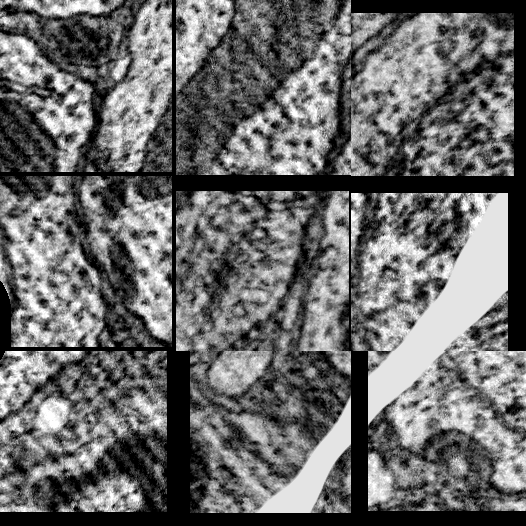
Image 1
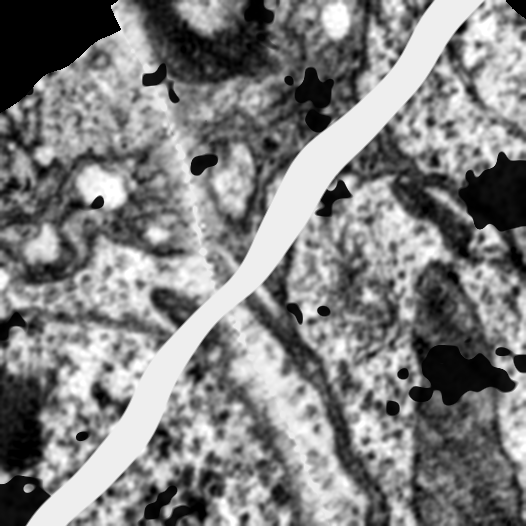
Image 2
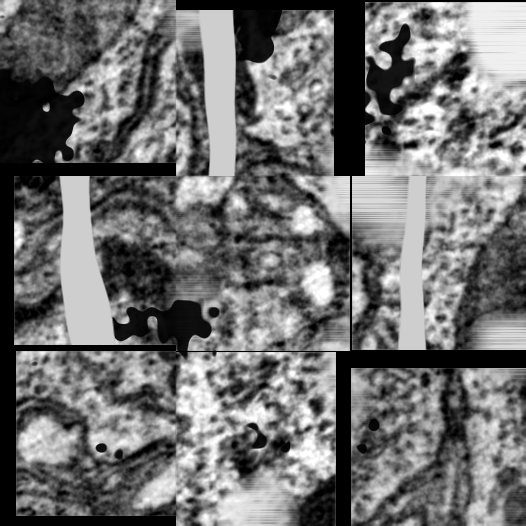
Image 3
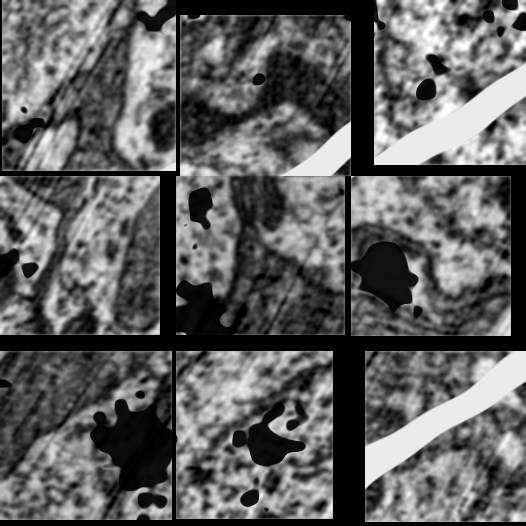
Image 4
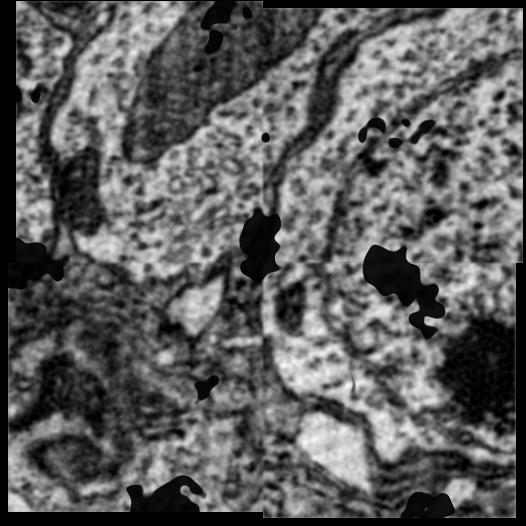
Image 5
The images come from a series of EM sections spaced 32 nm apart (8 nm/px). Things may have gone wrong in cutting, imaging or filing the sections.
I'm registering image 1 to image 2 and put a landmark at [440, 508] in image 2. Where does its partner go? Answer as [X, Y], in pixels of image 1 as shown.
[313, 16]

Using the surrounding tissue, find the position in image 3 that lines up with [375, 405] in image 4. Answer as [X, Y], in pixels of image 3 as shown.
[186, 260]

